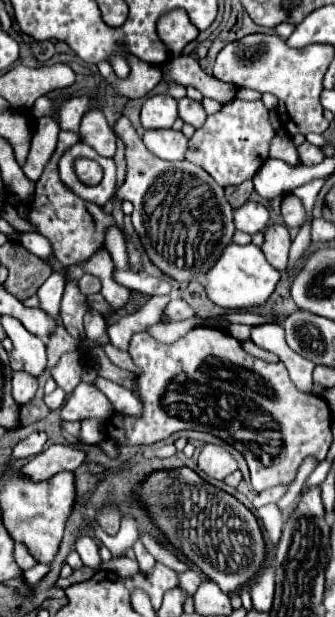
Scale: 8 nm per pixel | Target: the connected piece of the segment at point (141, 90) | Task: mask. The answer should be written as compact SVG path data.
M124 53L124 57L130 63L130 75L126 79L118 79L114 75L110 59L98 63L98 71L102 73L104 79L108 79L116 87L116 91L120 95L126 95L130 99L146 97L146 93L152 91L158 85L158 81L162 79L160 67L150 65L150 63L144 63L144 61L140 61L140 59L136 59L134 55L128 55L128 53Z

